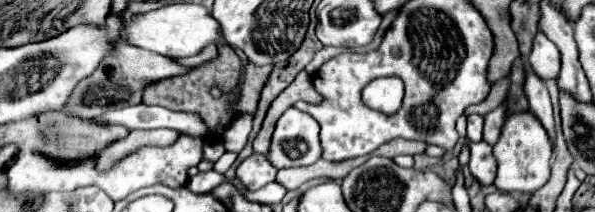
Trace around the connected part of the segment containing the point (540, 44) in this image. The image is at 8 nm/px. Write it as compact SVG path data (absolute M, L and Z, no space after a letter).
M541 29L537 31L535 41L533 41L533 51L529 55L529 65L543 81L545 79L555 79L559 75L561 53L559 53L557 45L553 45L553 41L549 41L549 37L545 37L545 33L541 33Z

